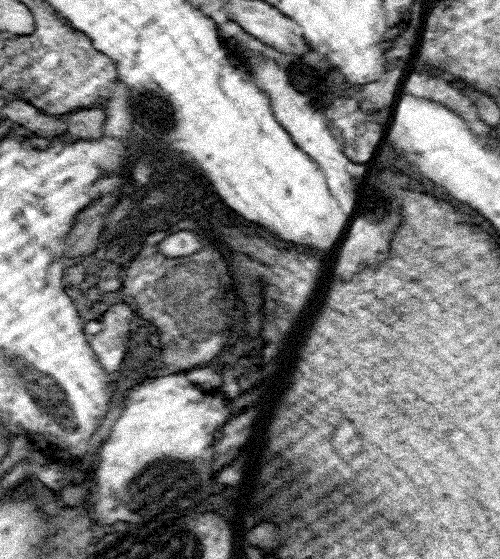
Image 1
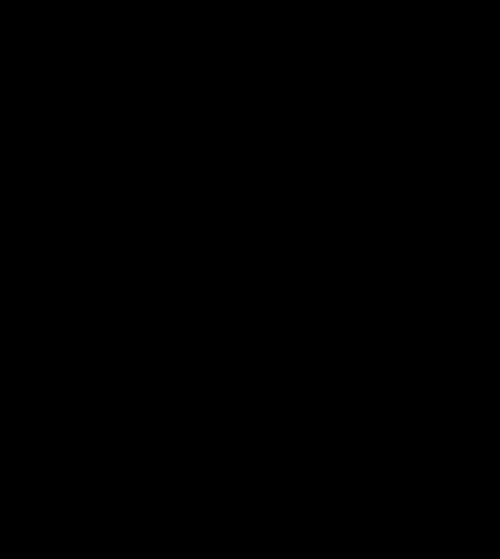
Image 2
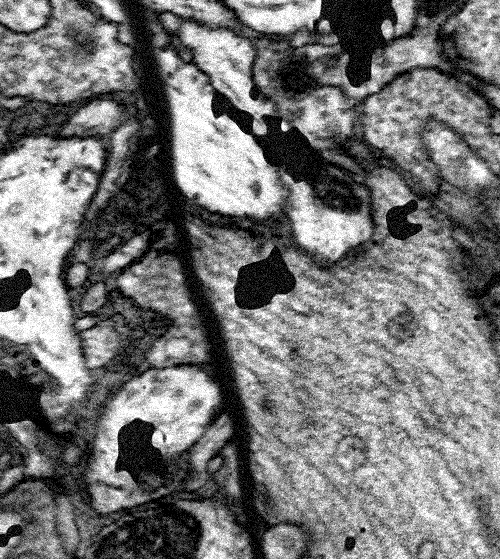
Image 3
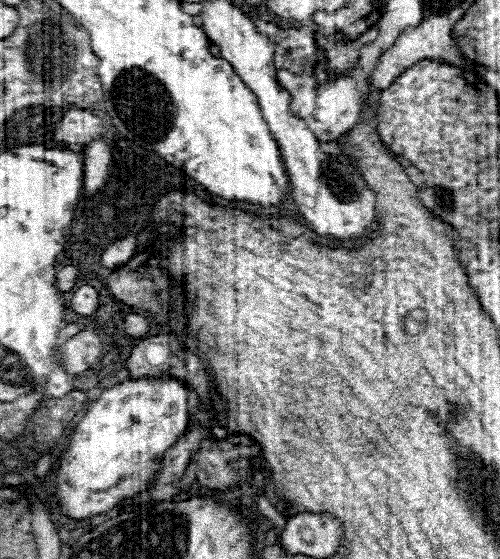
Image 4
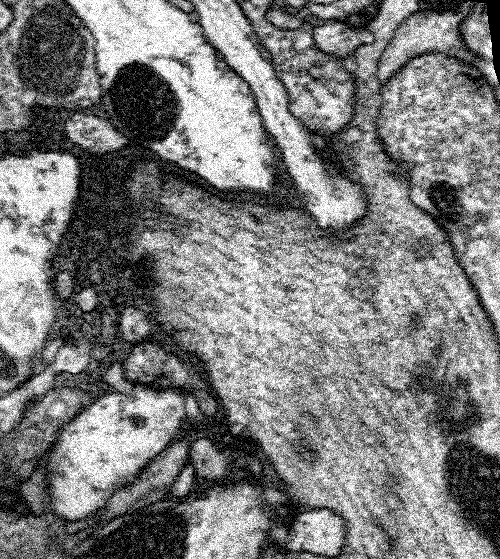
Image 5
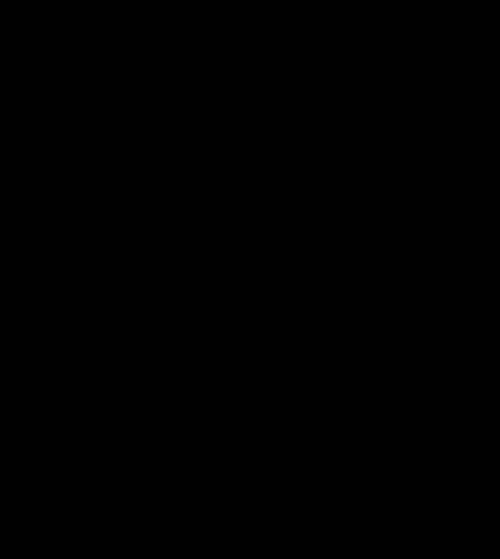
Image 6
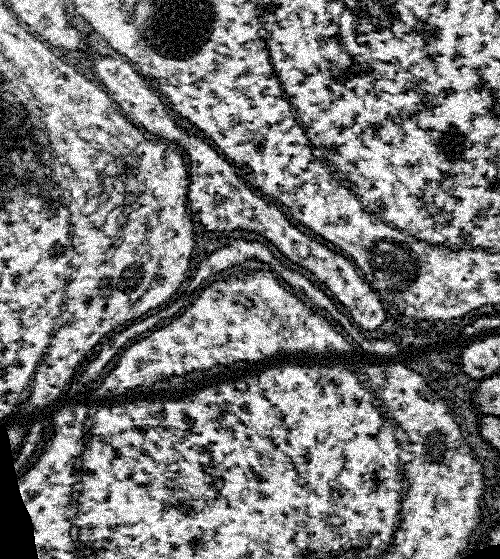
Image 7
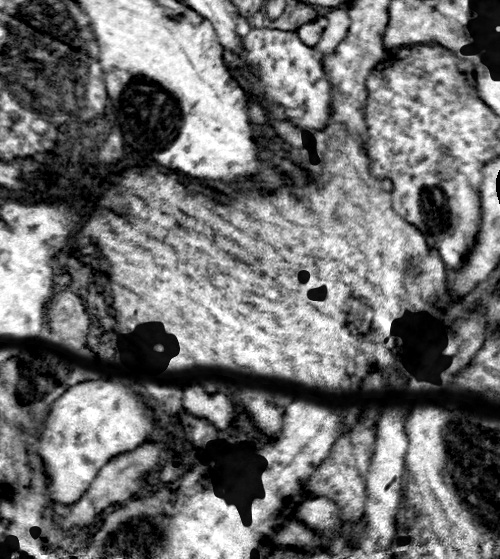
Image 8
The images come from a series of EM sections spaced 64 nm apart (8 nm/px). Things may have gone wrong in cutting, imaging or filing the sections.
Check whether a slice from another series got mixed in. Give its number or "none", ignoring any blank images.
7

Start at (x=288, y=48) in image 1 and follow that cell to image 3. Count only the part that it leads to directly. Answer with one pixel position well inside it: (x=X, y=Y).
(x=187, y=3)

